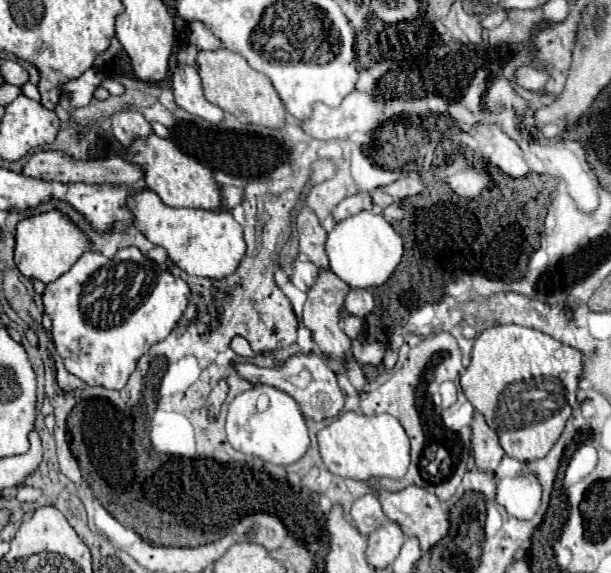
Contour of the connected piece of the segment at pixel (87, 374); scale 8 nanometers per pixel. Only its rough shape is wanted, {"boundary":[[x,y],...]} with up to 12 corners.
{"boundary":[[138,248],[46,286],[66,370],[122,390],[190,288]]}

